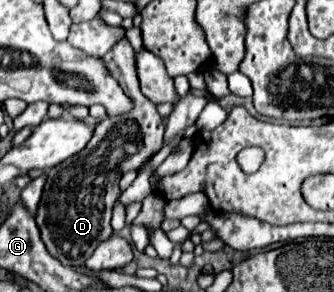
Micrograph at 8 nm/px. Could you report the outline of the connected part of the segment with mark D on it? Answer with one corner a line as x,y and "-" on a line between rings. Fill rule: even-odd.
127,38
115,42
115,46
103,56
103,64
109,74
119,82
123,92
133,98
135,108
129,116
105,118
97,124
93,138
77,156
57,164
49,170
45,192
37,210
37,226
49,254
65,266
79,266
93,254
99,242
107,240
113,234
111,228
111,210
117,200
119,180
127,170
139,170
151,156
161,150
165,122
157,114
155,104
149,102
141,90
135,72
135,52

